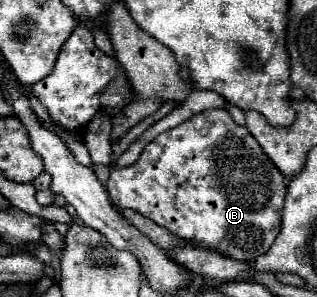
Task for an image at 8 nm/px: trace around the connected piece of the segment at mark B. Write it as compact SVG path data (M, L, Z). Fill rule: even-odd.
M216 108L194 114L180 126L160 134L132 166L116 168L108 178L108 194L118 208L132 208L178 238L200 242L236 262L252 262L270 248L280 230L286 184L282 172L266 158L254 136L244 126L234 124L224 108Z

